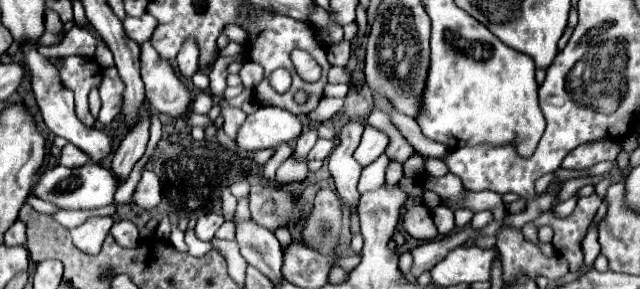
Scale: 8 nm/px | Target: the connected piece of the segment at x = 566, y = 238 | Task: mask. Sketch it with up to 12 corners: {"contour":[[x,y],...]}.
{"contour":[[594,192],[578,200],[568,218],[544,212],[534,224],[550,224],[552,244],[570,270],[582,264],[582,240],[602,204]]}

